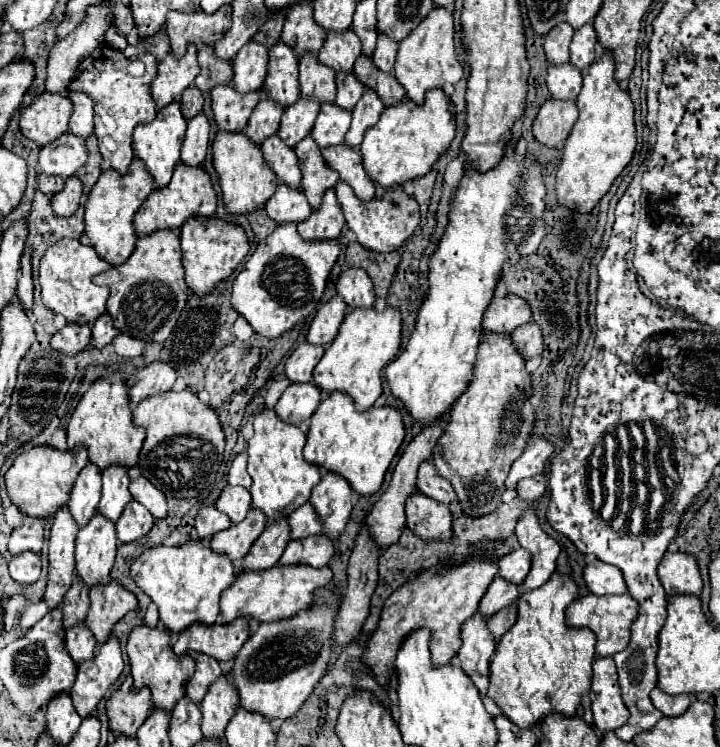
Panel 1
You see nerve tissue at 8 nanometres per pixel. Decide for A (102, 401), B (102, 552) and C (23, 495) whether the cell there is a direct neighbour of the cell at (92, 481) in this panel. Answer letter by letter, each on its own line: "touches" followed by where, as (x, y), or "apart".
A: touches (95, 465)
B: touches (88, 521)
C: touches (74, 483)

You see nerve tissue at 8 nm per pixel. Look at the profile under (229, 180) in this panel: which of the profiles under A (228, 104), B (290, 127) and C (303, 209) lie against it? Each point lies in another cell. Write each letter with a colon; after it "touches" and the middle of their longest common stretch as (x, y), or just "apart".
A: touches (230, 133)
B: apart
C: touches (271, 196)

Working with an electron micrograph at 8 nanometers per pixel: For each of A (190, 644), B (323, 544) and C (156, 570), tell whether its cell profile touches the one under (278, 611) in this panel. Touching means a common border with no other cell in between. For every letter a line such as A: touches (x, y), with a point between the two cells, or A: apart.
A: touches (232, 621)
B: touches (302, 564)
C: touches (220, 597)

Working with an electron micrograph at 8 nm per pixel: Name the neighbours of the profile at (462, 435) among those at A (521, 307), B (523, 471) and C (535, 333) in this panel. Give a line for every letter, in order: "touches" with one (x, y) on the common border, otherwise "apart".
A: touches (498, 332)
B: touches (516, 459)
C: touches (517, 347)

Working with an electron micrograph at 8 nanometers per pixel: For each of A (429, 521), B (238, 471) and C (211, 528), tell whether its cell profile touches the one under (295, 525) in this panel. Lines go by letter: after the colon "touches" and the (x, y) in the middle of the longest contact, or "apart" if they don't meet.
A: apart
B: apart
C: apart

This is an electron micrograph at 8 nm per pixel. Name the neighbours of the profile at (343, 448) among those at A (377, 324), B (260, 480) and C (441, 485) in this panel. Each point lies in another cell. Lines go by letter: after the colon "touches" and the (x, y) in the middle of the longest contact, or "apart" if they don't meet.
A: touches (351, 399)
B: touches (303, 454)
C: apart

